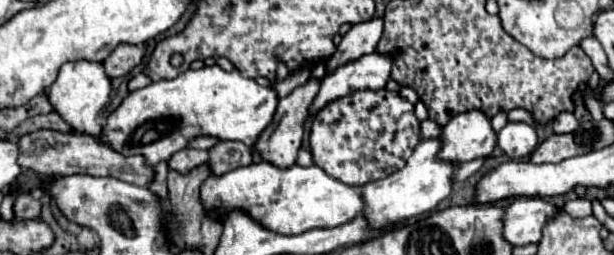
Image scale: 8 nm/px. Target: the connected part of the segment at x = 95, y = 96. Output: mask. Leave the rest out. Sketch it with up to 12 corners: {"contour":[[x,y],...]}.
{"contour":[[103,62],[63,64],[47,90],[75,132],[101,136],[111,78]]}

